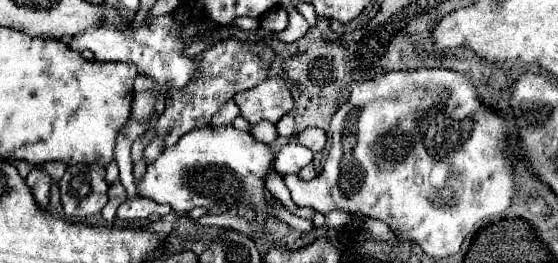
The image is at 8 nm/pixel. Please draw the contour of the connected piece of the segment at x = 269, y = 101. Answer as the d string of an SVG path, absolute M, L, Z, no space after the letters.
M268 77L256 87L240 91L234 95L234 101L250 125L260 123L262 119L276 125L294 105L290 89L282 77Z

